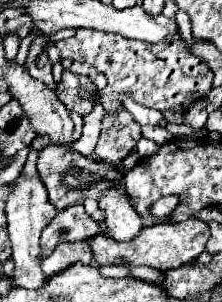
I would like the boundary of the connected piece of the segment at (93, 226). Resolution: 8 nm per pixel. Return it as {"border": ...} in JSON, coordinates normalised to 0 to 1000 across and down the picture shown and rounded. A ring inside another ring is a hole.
{"border":[[[315,682],[279,702],[252,709],[243,735],[225,735],[225,748],[189,768],[189,848],[225,848],[243,834],[243,821],[270,808],[270,781],[297,768],[297,801],[351,801],[351,795],[396,795],[414,781],[441,775],[441,735],[423,735],[387,702],[378,682]]]}

